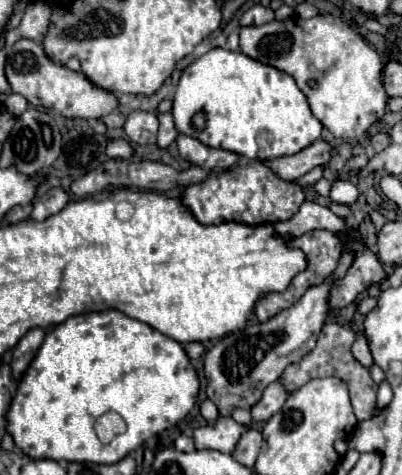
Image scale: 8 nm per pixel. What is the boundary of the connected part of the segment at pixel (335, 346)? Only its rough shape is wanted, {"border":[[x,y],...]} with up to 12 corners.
{"border":[[327,322],[317,346],[279,382],[291,394],[311,378],[349,388],[359,422],[371,418],[377,384],[351,356],[355,332]]}

